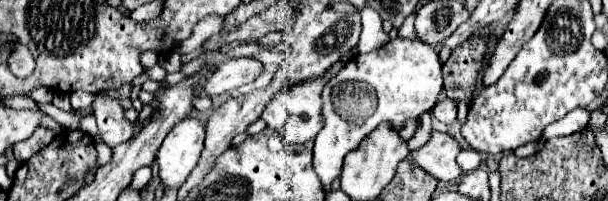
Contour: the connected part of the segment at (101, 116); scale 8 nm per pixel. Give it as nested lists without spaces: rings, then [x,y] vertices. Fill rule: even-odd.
[[[96,95],[94,115],[98,119],[100,137],[108,147],[116,147],[128,141],[128,137],[134,133],[134,123],[124,117],[124,107],[114,99]]]

